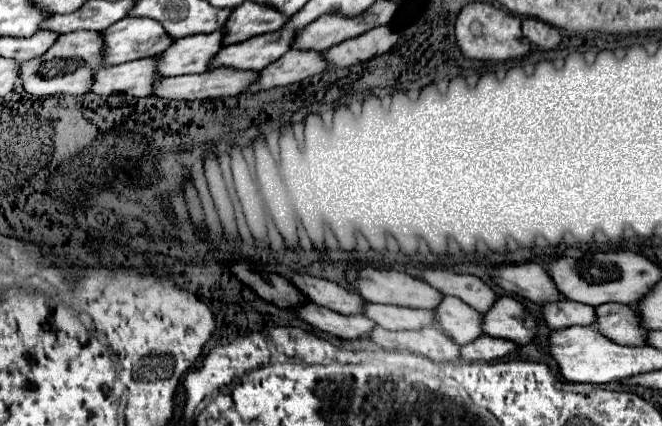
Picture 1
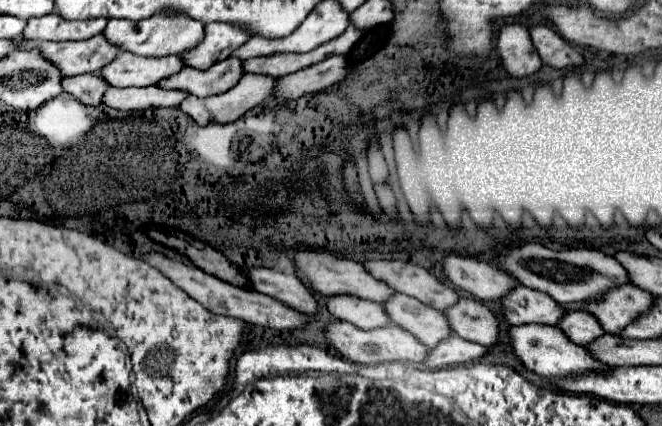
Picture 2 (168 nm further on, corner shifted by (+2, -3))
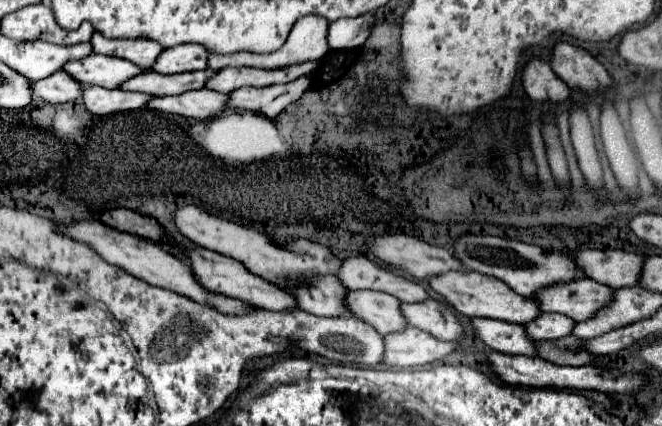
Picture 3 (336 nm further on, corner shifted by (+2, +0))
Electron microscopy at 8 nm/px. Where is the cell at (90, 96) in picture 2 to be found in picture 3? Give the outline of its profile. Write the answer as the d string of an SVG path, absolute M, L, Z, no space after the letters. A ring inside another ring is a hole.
M59 71L47 79L35 81L33 95L45 99L47 103L69 103L83 97L83 85L67 71Z

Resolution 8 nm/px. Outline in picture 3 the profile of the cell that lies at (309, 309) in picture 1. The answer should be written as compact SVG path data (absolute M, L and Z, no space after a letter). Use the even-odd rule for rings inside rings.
M79 221L75 225L69 225L69 227L63 227L59 225L59 231L63 231L65 235L71 235L73 239L83 239L83 243L87 243L89 247L95 247L95 251L111 265L119 265L123 267L125 271L129 271L131 275L151 283L151 285L157 285L157 287L163 287L163 289L171 289L179 295L185 295L201 305L207 305L207 307L215 307L215 311L221 311L225 315L245 315L249 311L255 311L255 307L251 303L245 303L241 299L233 299L233 297L227 297L227 295L221 295L221 293L213 293L213 291L207 291L197 279L195 279L195 273L191 269L189 263L173 257L171 253L163 251L157 243L153 241L147 241L147 239L141 239L137 235L129 235L129 233L123 233L123 231L117 231L117 229L111 229L99 221Z

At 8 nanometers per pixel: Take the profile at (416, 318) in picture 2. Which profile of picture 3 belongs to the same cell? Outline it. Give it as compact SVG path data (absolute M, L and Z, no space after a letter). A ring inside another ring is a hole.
M349 291L347 307L351 313L367 323L371 323L379 333L395 333L407 329L407 319L401 311L401 301L383 291Z

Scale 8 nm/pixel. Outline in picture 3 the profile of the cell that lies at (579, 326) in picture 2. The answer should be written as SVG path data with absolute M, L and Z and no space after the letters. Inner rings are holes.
M543 313L539 319L531 321L529 325L525 325L531 339L539 339L539 341L553 341L553 339L561 339L565 335L573 333L575 321L567 315L559 315L559 313Z

